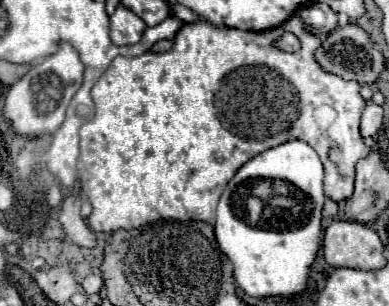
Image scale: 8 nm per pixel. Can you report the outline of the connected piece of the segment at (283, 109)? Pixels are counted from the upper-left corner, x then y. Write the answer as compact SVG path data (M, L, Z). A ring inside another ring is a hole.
M291 16L289 20L285 20L281 26L277 28L269 28L263 32L243 32L243 30L233 30L233 28L217 28L205 20L197 20L191 24L183 24L177 30L177 40L173 42L173 48L161 54L141 54L135 58L125 58L125 56L117 56L111 66L107 68L107 72L97 80L97 84L91 90L93 102L95 102L95 116L91 120L87 120L81 130L79 130L79 138L81 138L81 148L79 148L79 178L81 178L81 188L83 194L87 194L93 212L89 216L89 226L95 232L115 232L115 230L131 230L131 228L141 228L145 224L157 222L157 220L203 220L213 224L215 222L215 208L217 208L217 200L223 194L225 186L229 184L229 180L237 174L237 170L251 160L253 156L279 146L287 140L303 140L309 146L313 146L325 166L325 194L333 200L333 202L343 202L353 194L353 178L355 178L355 164L365 158L369 154L369 148L363 144L363 138L359 136L359 120L361 120L361 112L365 108L365 100L359 94L359 84L357 82L345 82L343 78L323 70L319 66L319 62L315 62L315 50L321 46L321 40L311 34L303 22L297 16ZM283 32L293 32L299 42L301 48L297 52L281 52L277 48L273 48L273 40L277 36L281 36Z

